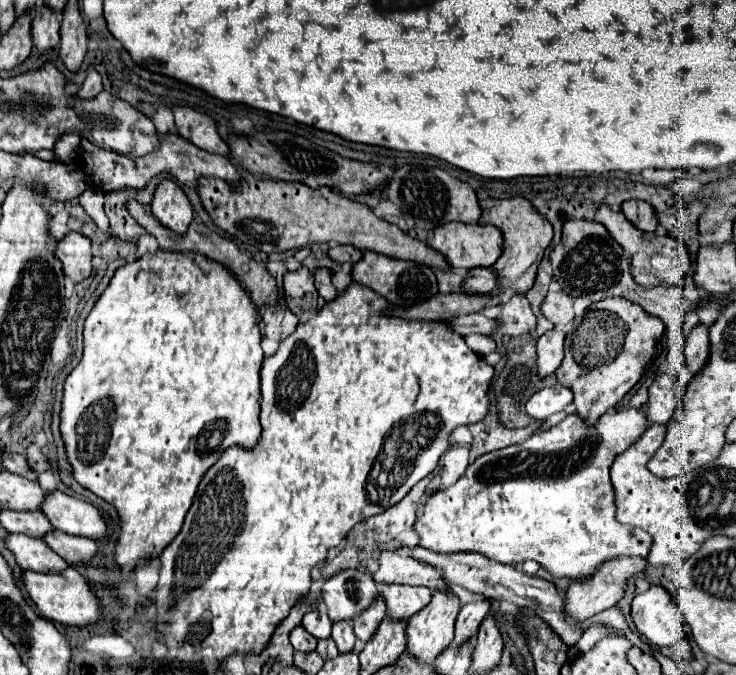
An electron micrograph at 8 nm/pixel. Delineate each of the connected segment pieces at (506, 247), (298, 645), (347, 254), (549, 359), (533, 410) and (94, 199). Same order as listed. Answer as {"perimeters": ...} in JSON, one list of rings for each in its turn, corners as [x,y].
{"perimeters":[[[[520,196],[510,200],[486,200],[486,202],[480,202],[480,208],[482,208],[482,216],[478,222],[496,226],[502,232],[504,239],[502,256],[492,266],[492,270],[498,276],[498,286],[490,296],[496,296],[508,288],[514,294],[526,294],[534,286],[538,263],[542,260],[544,250],[548,248],[554,236],[550,222],[544,216],[540,216],[526,198],[520,198]]],[[[298,626],[298,628],[294,628],[292,634],[290,634],[290,642],[292,642],[294,650],[312,652],[312,650],[316,650],[316,642],[318,642],[318,640],[314,640],[314,636],[310,636],[302,626]]],[[[334,246],[334,248],[330,248],[328,250],[328,256],[334,260],[334,262],[340,262],[340,264],[344,264],[344,262],[356,262],[358,258],[362,258],[362,252],[360,250],[356,250],[354,246]]],[[[550,330],[544,336],[538,338],[536,342],[536,368],[538,368],[538,378],[546,378],[554,374],[564,358],[564,332]]],[[[560,384],[554,388],[544,388],[526,402],[526,414],[536,422],[544,422],[552,414],[564,410],[572,402],[572,398],[574,394],[570,392],[570,388],[564,388]]],[[[95,186],[86,189],[79,196],[80,204],[102,231],[109,231],[109,220],[104,212],[104,192]]]]}

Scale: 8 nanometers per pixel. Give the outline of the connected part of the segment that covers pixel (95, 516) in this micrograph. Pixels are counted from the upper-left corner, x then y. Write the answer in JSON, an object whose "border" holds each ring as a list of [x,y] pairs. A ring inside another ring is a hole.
{"border":[[[60,490],[46,494],[46,502],[40,504],[40,512],[56,530],[66,534],[86,536],[92,540],[100,540],[106,534],[106,522],[92,504],[72,498]]]}

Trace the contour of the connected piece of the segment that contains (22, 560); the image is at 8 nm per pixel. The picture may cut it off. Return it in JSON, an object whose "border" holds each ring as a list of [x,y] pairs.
{"border":[[[8,534],[6,548],[14,554],[16,564],[22,570],[62,572],[68,568],[68,564],[40,538],[30,538],[26,534]]]}

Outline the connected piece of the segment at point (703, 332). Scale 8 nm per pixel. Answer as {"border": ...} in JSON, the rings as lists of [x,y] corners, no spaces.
{"border":[[[704,324],[694,326],[694,330],[688,336],[686,342],[686,364],[692,374],[698,374],[710,354],[710,338],[708,338],[708,328]]]}

